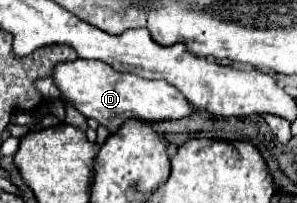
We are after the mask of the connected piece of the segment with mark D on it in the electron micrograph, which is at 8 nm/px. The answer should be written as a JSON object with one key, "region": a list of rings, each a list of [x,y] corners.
{"region":[[[74,60],[60,62],[50,76],[60,90],[60,100],[74,106],[86,118],[96,118],[100,126],[106,126],[110,132],[116,132],[120,124],[128,118],[136,120],[176,120],[192,114],[192,106],[186,98],[164,80],[146,80],[140,76],[124,74],[112,70],[112,66],[100,60]]]}

